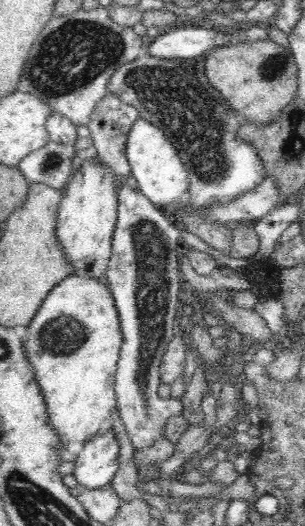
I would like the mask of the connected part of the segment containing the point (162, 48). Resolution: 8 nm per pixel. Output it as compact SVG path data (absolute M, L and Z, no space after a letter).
M180 29L169 31L163 35L155 37L152 41L150 47L145 51L153 57L160 57L168 60L178 60L182 59L195 59L207 51L215 50L223 45L229 45L229 43L239 43L243 41L244 37L239 31L235 31L241 35L241 39L237 37L229 37L229 35L223 35L219 31L213 31L213 29Z

